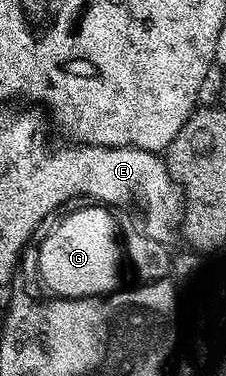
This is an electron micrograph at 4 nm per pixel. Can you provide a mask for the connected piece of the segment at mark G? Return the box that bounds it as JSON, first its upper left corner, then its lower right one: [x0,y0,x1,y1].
[36,204,122,298]

